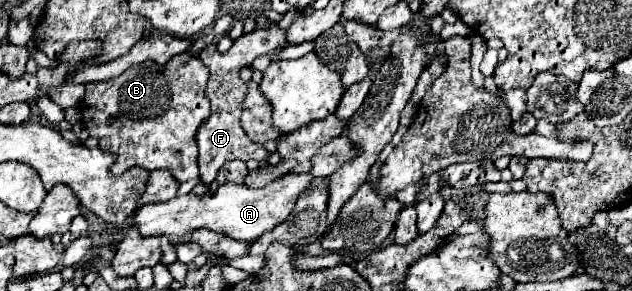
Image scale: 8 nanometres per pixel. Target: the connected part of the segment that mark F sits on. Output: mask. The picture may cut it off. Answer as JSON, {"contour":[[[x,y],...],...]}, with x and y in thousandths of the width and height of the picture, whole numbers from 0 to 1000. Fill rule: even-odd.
{"contour":[[[429,89],[429,96],[407,96],[397,117],[384,117],[378,137],[369,144],[366,172],[356,179],[356,186],[343,179],[343,151],[340,144],[334,144],[331,158],[324,158],[315,179],[315,199],[321,206],[321,220],[334,247],[331,282],[328,282],[328,309],[324,309],[328,337],[334,344],[334,399],[331,399],[328,419],[321,419],[321,433],[315,440],[315,460],[312,460],[315,584],[318,584],[318,612],[321,612],[324,632],[334,632],[340,619],[340,605],[347,598],[347,584],[353,577],[353,564],[362,557],[362,550],[384,550],[384,557],[410,550],[410,557],[422,557],[422,536],[416,536],[416,529],[426,529],[426,522],[419,522],[416,502],[403,495],[388,460],[388,447],[381,440],[381,412],[378,405],[381,405],[384,344],[391,337],[391,289],[378,268],[378,241],[388,234],[388,227],[397,227],[407,192],[445,172],[451,158],[457,158],[451,103],[445,103],[438,89]]]}

